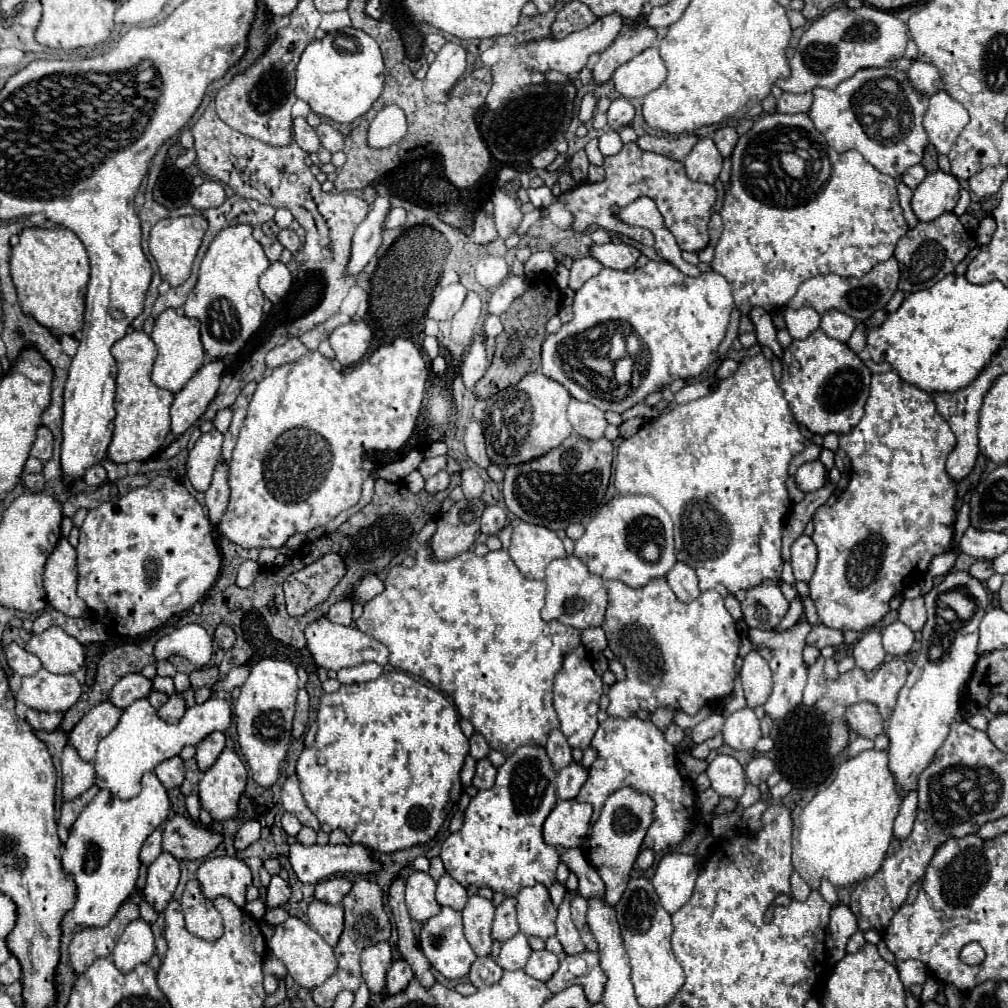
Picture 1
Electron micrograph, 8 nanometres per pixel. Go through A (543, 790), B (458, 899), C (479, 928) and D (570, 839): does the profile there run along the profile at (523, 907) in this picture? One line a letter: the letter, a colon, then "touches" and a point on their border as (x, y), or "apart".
A: touches (532, 886)
B: apart
C: apart
D: apart

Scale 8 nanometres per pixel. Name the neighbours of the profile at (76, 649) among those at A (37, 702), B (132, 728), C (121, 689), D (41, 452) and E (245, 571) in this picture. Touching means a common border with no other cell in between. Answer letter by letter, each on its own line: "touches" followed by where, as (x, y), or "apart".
A: touches (54, 672)
B: apart
C: apart
D: apart
E: apart

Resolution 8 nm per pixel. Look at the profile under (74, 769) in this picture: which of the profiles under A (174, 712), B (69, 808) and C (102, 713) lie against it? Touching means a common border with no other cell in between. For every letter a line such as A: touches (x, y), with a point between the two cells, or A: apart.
A: apart
B: touches (79, 794)
C: touches (79, 754)

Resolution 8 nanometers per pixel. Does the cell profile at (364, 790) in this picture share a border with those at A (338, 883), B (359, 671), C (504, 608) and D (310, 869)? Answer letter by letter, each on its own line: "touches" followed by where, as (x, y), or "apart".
A: apart
B: touches (364, 682)
C: touches (430, 685)
D: touches (363, 846)

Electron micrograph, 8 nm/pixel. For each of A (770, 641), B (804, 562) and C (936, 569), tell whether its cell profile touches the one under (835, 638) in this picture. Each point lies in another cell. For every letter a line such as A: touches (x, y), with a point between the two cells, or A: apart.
A: touches (808, 634)
B: apart
C: apart

